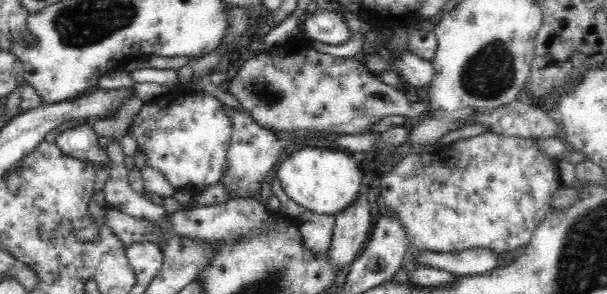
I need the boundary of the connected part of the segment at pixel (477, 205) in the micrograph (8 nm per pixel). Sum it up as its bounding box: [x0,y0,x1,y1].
[381,132,557,256]

